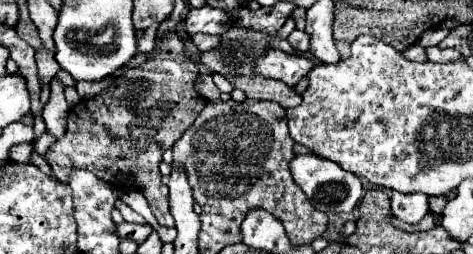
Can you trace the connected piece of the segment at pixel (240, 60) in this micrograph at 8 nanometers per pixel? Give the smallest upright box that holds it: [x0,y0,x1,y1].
[200,20,300,108]

